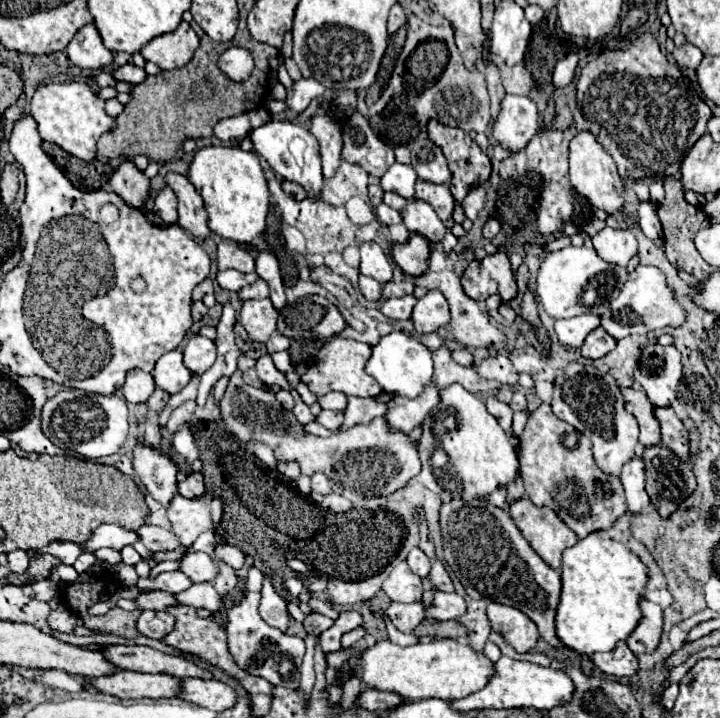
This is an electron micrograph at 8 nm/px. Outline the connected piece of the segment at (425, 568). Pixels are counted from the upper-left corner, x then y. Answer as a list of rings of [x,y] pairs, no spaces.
[[[414,547],[410,551],[410,555],[408,555],[406,561],[410,565],[410,571],[416,573],[418,577],[426,577],[428,575],[428,571],[430,571],[430,559],[418,547]]]

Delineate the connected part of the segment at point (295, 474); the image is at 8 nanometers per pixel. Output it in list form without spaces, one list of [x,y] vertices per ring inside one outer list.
[[[278,461],[278,471],[292,481],[296,481],[300,477],[300,467],[298,467],[298,463],[292,463],[292,461],[288,461],[288,463]]]

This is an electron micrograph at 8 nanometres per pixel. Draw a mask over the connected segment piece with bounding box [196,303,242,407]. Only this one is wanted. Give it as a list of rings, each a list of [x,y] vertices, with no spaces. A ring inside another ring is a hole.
[[[224,303],[224,313],[220,317],[220,323],[216,325],[218,329],[218,339],[216,339],[216,347],[218,347],[218,357],[216,363],[200,377],[200,387],[198,387],[198,397],[196,403],[202,407],[208,393],[212,391],[214,383],[222,377],[222,375],[232,375],[236,371],[236,361],[238,355],[242,353],[234,341],[234,325],[236,325],[236,311],[230,303]]]

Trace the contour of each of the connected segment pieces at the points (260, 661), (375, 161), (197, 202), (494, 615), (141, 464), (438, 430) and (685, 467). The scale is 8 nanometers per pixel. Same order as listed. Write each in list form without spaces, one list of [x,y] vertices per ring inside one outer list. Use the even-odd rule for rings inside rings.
[[[250,567],[246,577],[246,589],[242,601],[228,611],[228,647],[232,657],[236,659],[238,667],[268,679],[272,685],[282,685],[288,691],[300,691],[300,663],[304,655],[304,639],[294,635],[284,635],[278,629],[266,625],[258,615],[258,601],[260,601],[260,587],[262,587],[262,571],[256,567]],[[264,643],[270,643],[270,649],[264,647]]]
[[[354,113],[344,121],[342,157],[350,163],[360,165],[364,171],[378,179],[396,161],[392,147],[376,137],[376,133],[360,113]]]
[[[168,173],[166,183],[174,189],[178,197],[178,225],[198,239],[208,239],[212,235],[208,227],[208,213],[204,211],[204,203],[194,185],[178,173]]]
[[[502,603],[488,605],[488,619],[494,631],[500,631],[504,639],[518,651],[528,653],[536,647],[538,641],[538,627],[524,615],[520,609],[506,607]]]
[[[142,439],[136,443],[132,455],[134,471],[138,473],[150,495],[162,505],[168,505],[178,495],[178,465],[160,449],[146,445]]]
[[[450,385],[440,391],[440,403],[430,411],[430,415],[424,419],[422,427],[424,433],[418,441],[422,471],[418,473],[418,481],[426,485],[430,491],[442,495],[448,501],[448,491],[442,489],[442,485],[436,481],[430,465],[430,457],[436,449],[442,449],[462,485],[462,499],[470,503],[472,499],[486,499],[488,493],[496,491],[498,485],[508,487],[518,473],[520,473],[520,461],[516,449],[510,445],[506,431],[498,425],[498,421],[486,411],[484,403],[470,391],[466,391],[462,385]]]
[[[648,447],[642,459],[646,463],[646,491],[650,503],[668,519],[668,515],[672,515],[696,489],[692,465],[676,457],[668,447]]]

